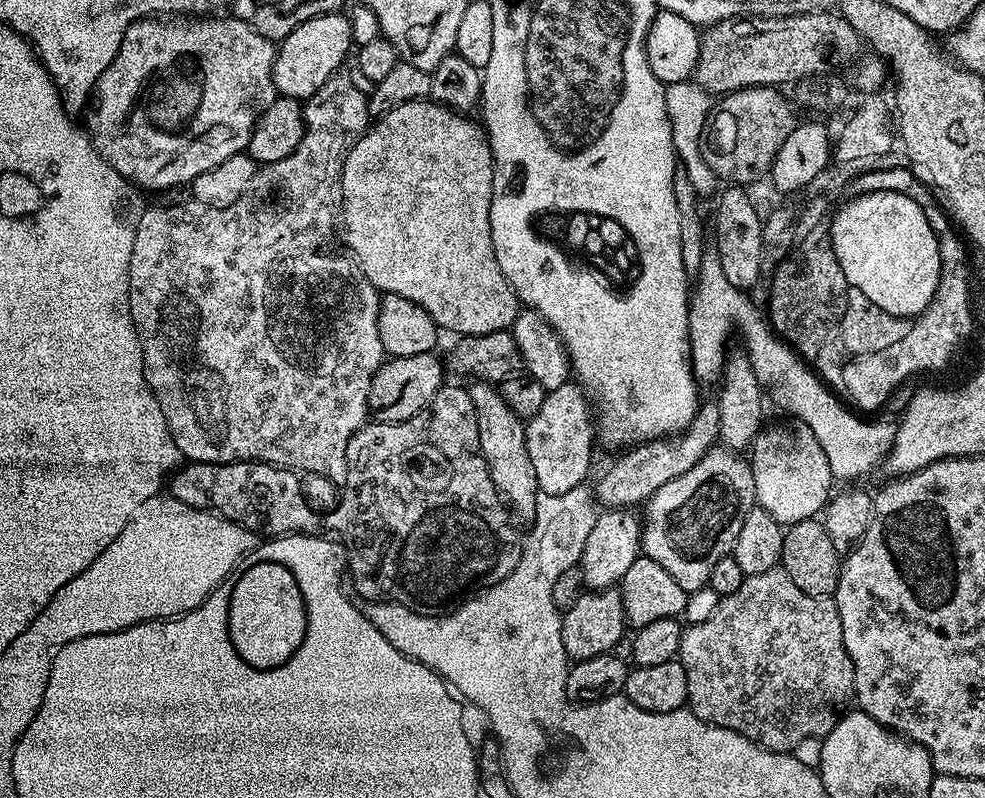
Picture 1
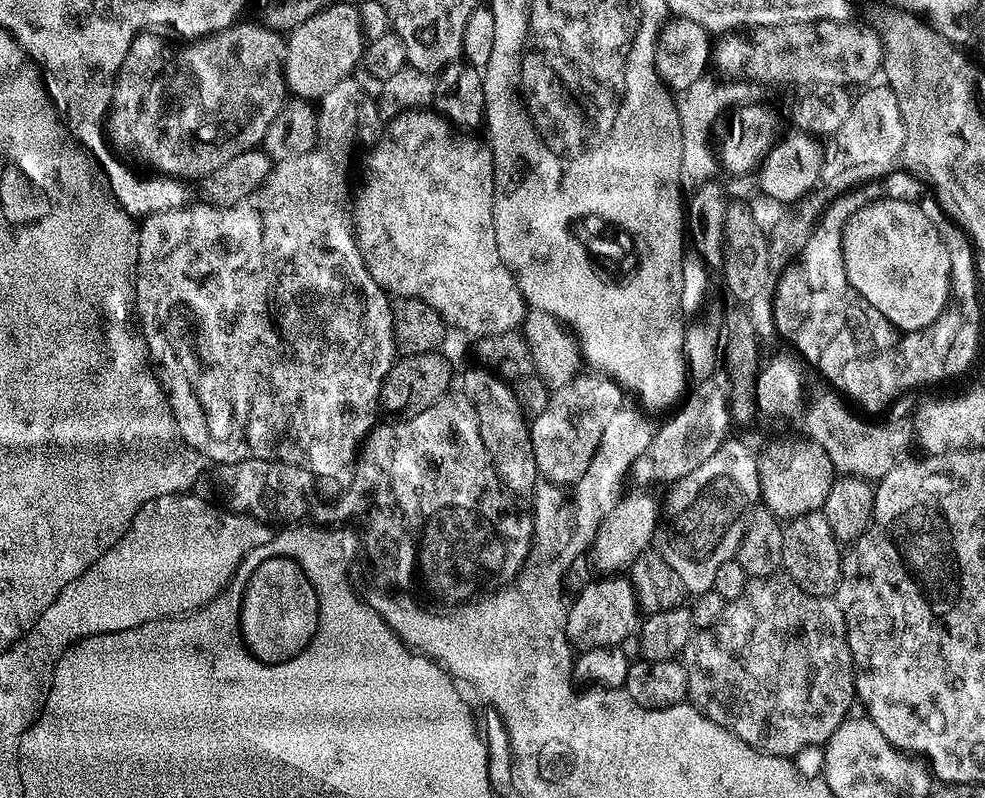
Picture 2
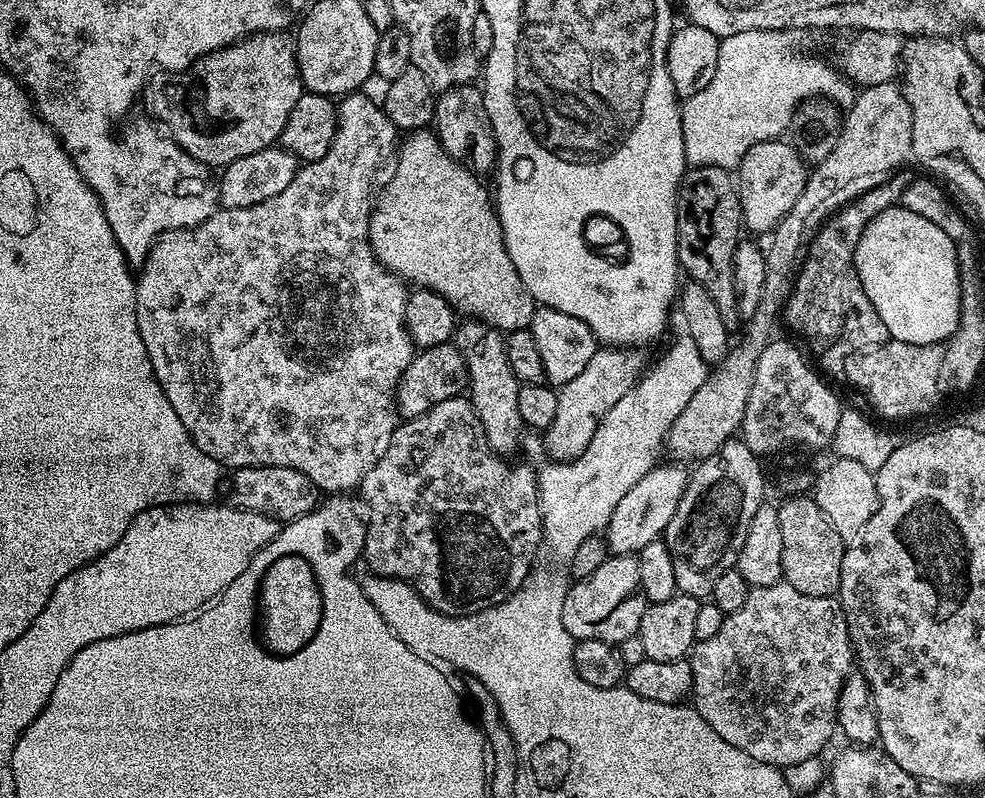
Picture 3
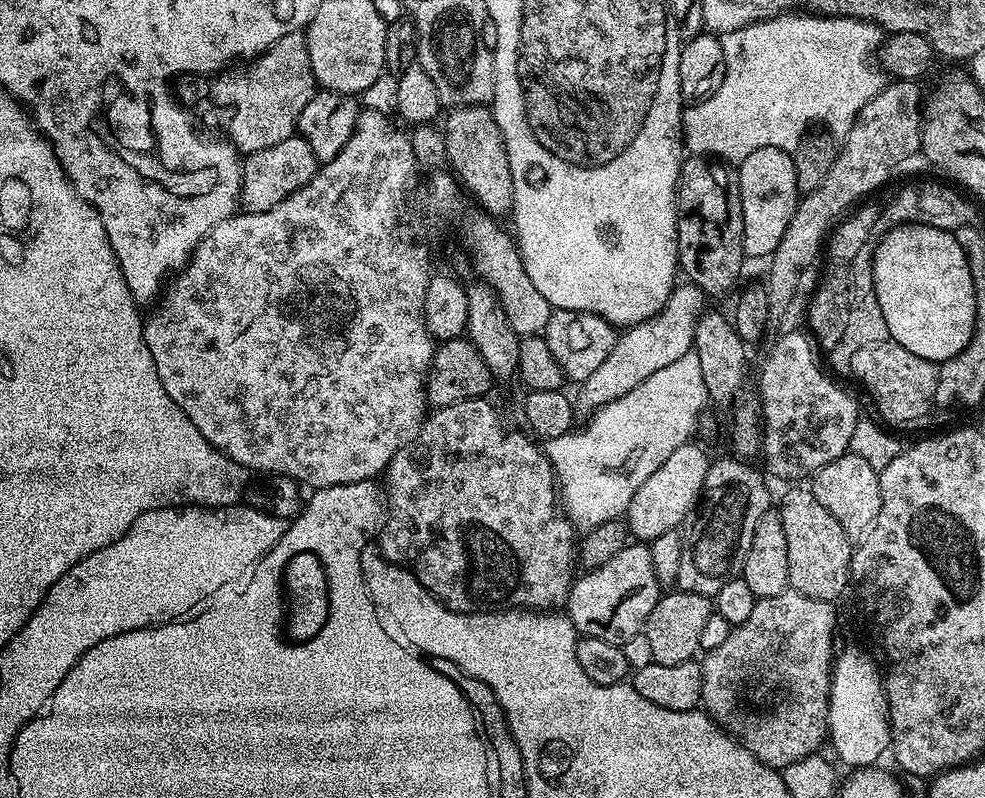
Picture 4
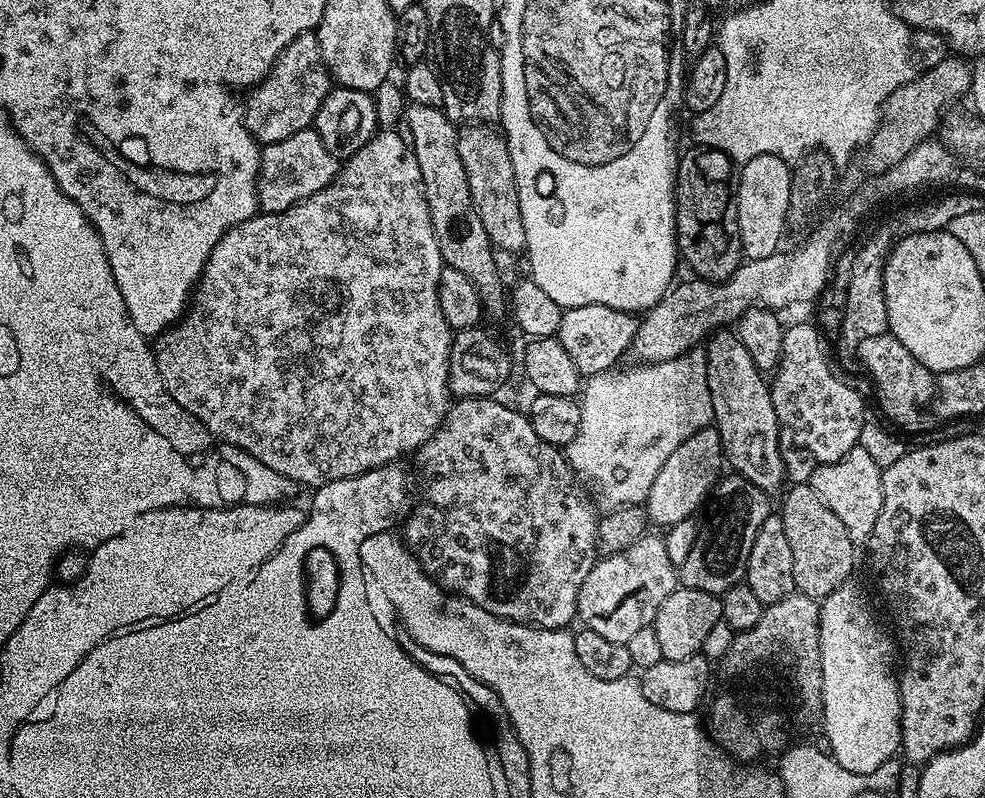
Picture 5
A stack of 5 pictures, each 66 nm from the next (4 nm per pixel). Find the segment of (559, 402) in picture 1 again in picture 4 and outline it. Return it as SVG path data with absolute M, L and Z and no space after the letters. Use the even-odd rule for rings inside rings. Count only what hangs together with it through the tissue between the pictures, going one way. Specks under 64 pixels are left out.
M691 282L682 284L673 287L666 306L662 306L658 314L619 333L615 346L610 354L606 354L602 366L598 366L598 370L594 370L594 374L579 385L579 411L581 408L587 414L595 413L601 404L609 404L624 396L634 390L634 386L646 382L650 374L662 370L662 366L670 366L670 362L676 362L682 358L682 354L693 351L694 330L701 314L706 311L706 297L698 285Z

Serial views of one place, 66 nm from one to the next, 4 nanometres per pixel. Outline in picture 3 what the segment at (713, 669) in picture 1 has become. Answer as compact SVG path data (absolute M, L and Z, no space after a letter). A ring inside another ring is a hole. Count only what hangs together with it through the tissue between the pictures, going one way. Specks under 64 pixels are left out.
M783 582L774 586L762 586L761 588L749 588L746 602L741 609L727 613L718 629L718 634L699 641L690 653L692 665L692 694L691 703L694 705L697 714L712 727L714 734L726 738L730 746L738 746L750 758L758 758L758 762L766 762L778 769L786 769L794 766L794 762L806 762L806 758L814 758L823 753L823 748L832 740L832 735L837 735L838 702L844 689L844 683L854 672L854 653L852 640L848 637L848 627L844 611L836 596L823 596L822 598L810 598L810 594L802 594L794 590L794 586Z

